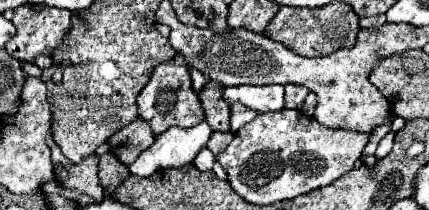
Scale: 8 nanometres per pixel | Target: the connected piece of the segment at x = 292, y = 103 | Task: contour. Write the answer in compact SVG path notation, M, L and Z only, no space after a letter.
M286 85L286 97L284 97L286 109L302 109L302 103L308 93L310 89L306 89L304 85Z

